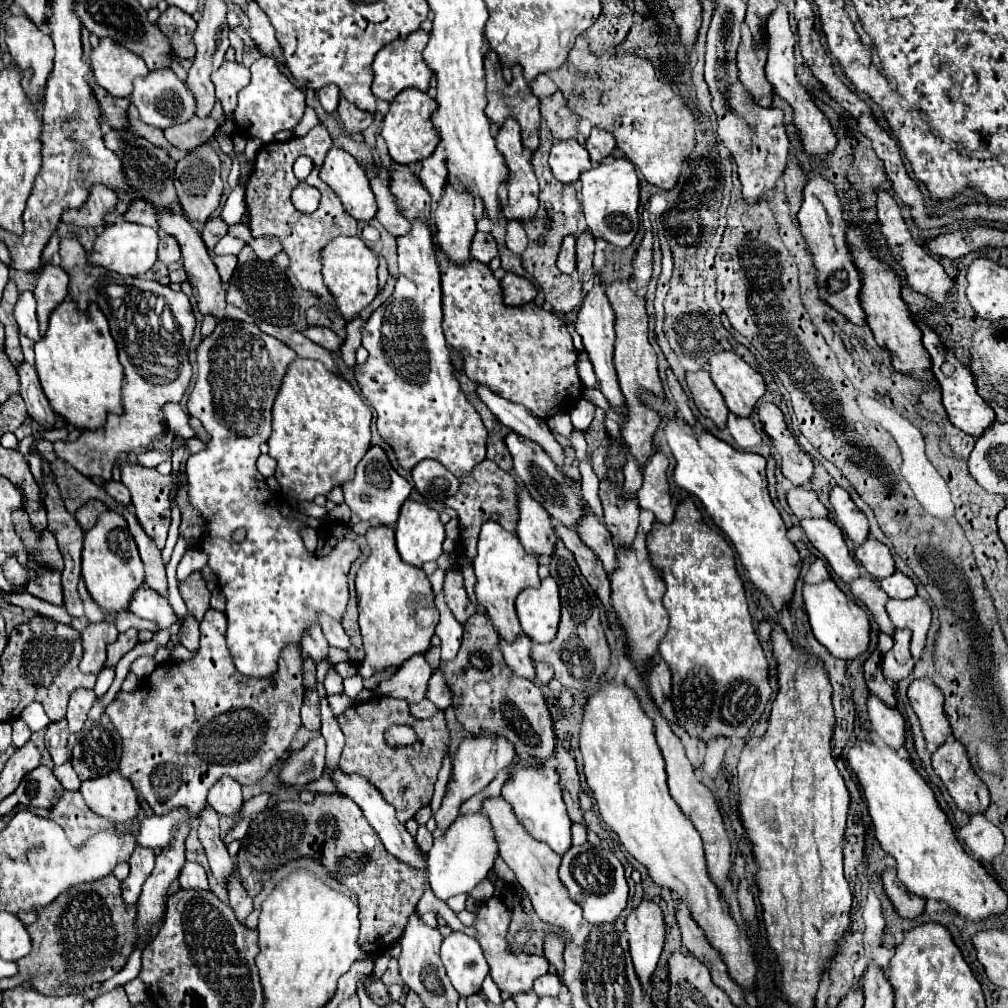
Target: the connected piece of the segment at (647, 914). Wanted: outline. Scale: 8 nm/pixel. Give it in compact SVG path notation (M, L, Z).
M641 900L641 904L635 906L627 916L625 930L629 934L631 958L637 976L647 990L651 986L651 976L655 972L665 942L663 910L653 900Z

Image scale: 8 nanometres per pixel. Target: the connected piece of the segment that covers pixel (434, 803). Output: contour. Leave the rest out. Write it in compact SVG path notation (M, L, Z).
M448 752L444 756L442 767L438 773L438 778L434 787L434 794L430 804L430 807L432 809L432 817L434 816L435 811L437 811L439 809L439 806L441 805L442 798L446 791L446 785L450 778L451 769L452 763L450 760L450 754Z

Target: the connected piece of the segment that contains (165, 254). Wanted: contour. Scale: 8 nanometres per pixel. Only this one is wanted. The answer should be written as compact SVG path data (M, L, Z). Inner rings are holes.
M161 234L161 242L159 242L159 260L165 264L173 264L181 258L181 250L179 244L173 236L169 234Z

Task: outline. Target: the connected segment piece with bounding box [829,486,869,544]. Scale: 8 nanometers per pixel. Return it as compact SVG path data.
M835 486L831 490L829 500L831 500L833 508L835 508L837 524L843 528L843 532L855 544L863 544L867 540L867 536L869 536L869 522L867 522L865 514L855 506L851 496L841 486Z

